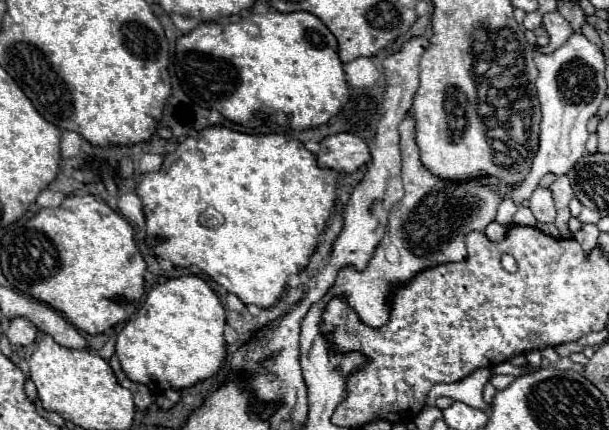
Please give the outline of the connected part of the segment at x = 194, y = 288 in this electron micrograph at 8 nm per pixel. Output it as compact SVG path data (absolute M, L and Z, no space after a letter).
M181 276L171 278L159 286L155 286L141 310L133 320L129 320L123 330L117 336L117 356L121 362L123 372L129 380L145 384L153 392L165 392L169 388L181 390L189 388L205 378L211 378L217 374L225 360L225 340L223 340L223 328L225 328L225 308L217 294L209 288L209 284L199 276Z

